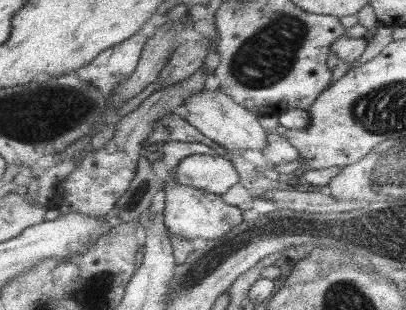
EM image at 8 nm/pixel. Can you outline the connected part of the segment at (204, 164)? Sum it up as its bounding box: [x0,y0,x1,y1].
[172,152,238,194]

